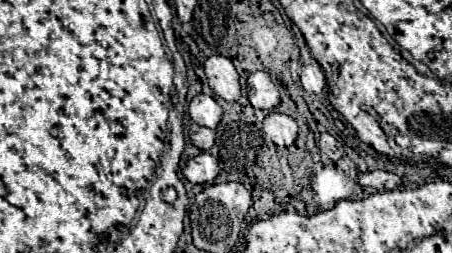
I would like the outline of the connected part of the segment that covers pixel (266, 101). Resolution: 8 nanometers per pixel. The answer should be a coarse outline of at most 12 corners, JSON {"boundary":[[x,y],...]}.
{"boundary":[[267,72],[249,76],[247,96],[253,108],[275,110],[279,88]]}

